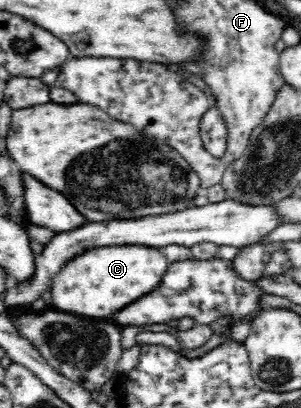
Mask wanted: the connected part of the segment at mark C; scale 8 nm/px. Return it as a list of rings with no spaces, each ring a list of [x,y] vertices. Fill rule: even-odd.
[[[111,245],[91,249],[53,275],[51,308],[87,318],[109,317],[135,299],[151,293],[161,283],[169,264],[165,252],[151,246]]]

